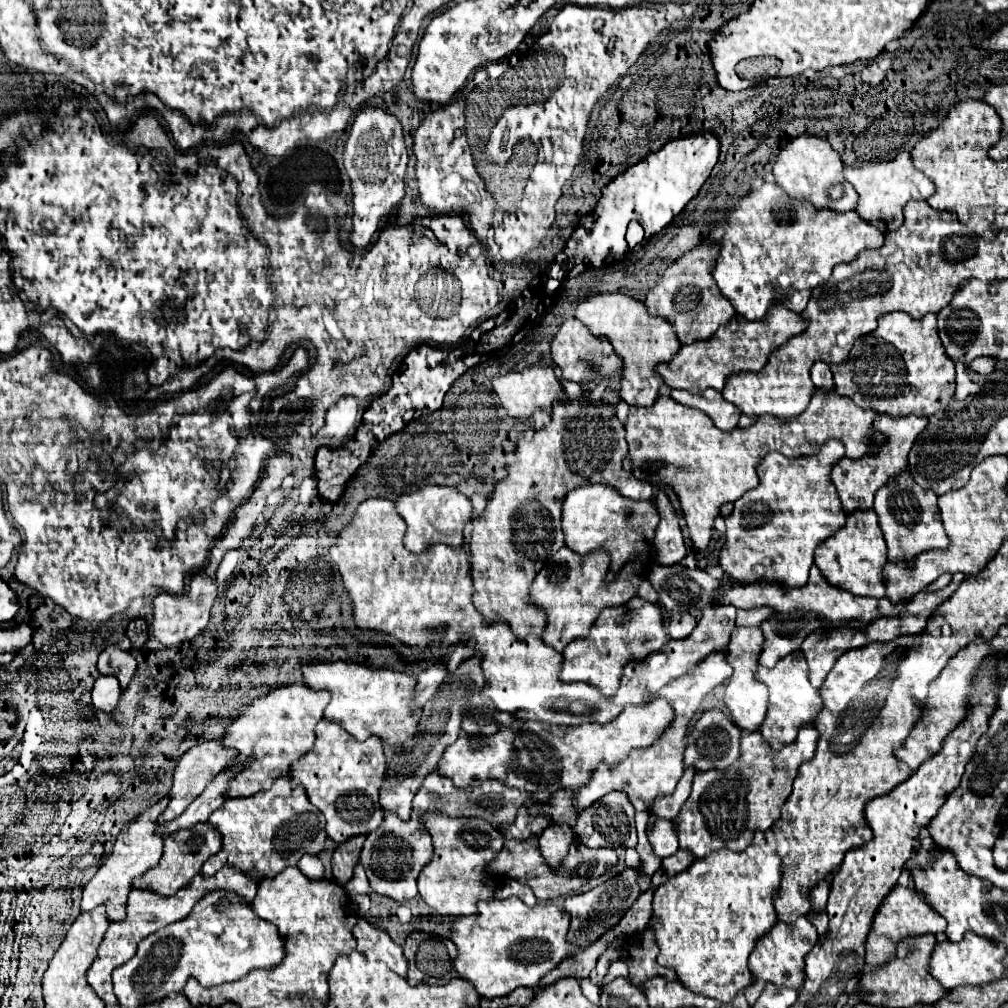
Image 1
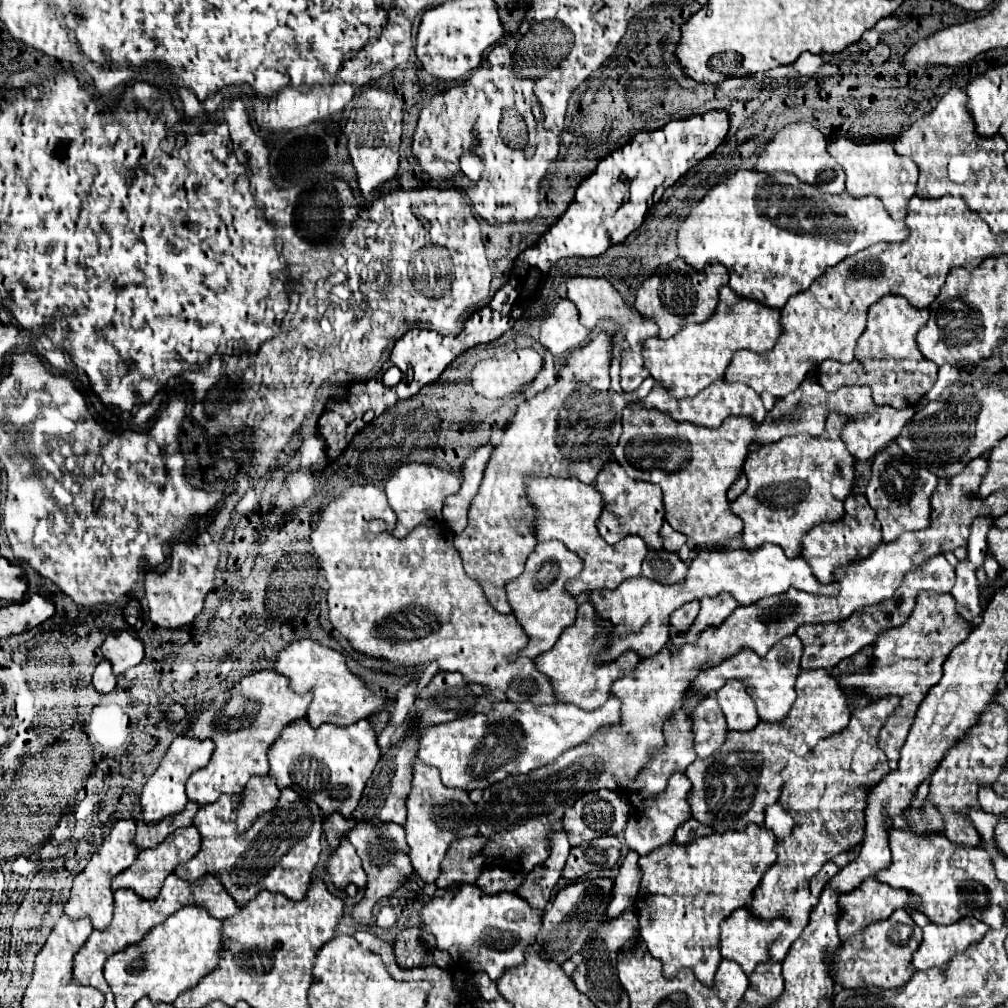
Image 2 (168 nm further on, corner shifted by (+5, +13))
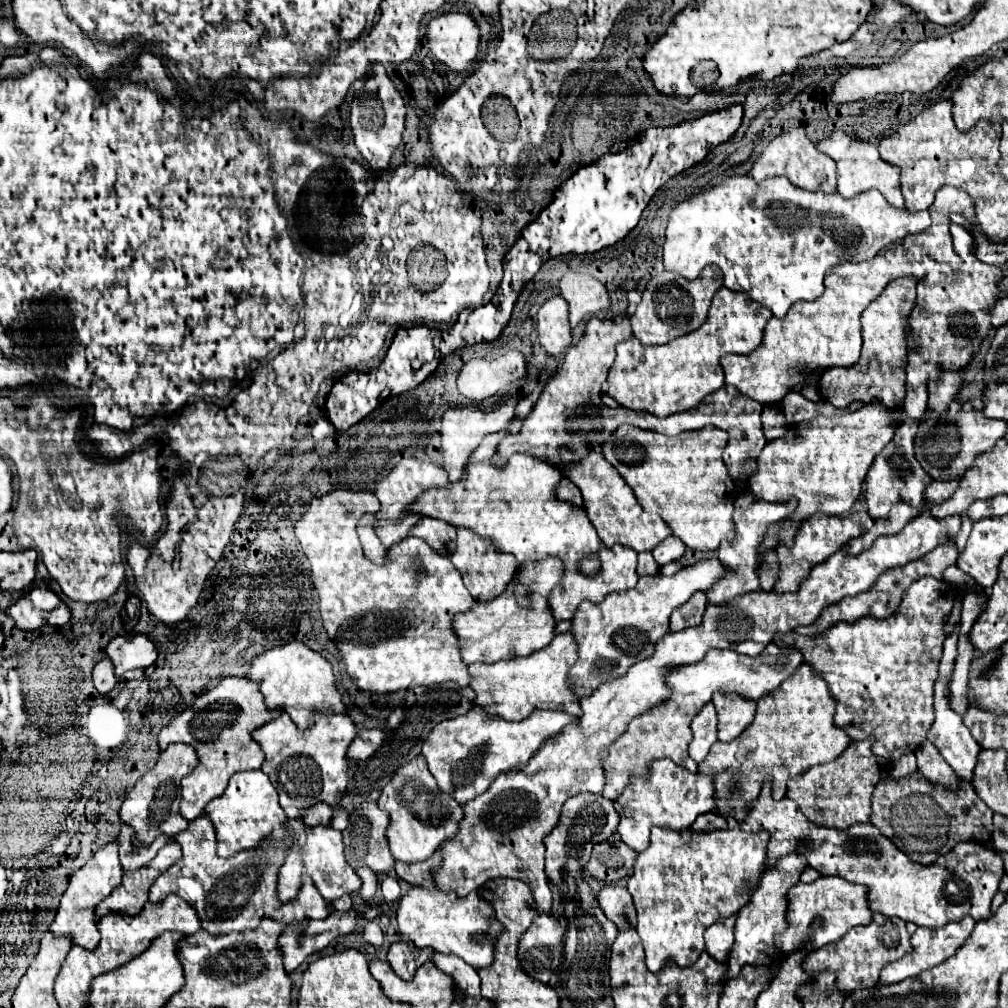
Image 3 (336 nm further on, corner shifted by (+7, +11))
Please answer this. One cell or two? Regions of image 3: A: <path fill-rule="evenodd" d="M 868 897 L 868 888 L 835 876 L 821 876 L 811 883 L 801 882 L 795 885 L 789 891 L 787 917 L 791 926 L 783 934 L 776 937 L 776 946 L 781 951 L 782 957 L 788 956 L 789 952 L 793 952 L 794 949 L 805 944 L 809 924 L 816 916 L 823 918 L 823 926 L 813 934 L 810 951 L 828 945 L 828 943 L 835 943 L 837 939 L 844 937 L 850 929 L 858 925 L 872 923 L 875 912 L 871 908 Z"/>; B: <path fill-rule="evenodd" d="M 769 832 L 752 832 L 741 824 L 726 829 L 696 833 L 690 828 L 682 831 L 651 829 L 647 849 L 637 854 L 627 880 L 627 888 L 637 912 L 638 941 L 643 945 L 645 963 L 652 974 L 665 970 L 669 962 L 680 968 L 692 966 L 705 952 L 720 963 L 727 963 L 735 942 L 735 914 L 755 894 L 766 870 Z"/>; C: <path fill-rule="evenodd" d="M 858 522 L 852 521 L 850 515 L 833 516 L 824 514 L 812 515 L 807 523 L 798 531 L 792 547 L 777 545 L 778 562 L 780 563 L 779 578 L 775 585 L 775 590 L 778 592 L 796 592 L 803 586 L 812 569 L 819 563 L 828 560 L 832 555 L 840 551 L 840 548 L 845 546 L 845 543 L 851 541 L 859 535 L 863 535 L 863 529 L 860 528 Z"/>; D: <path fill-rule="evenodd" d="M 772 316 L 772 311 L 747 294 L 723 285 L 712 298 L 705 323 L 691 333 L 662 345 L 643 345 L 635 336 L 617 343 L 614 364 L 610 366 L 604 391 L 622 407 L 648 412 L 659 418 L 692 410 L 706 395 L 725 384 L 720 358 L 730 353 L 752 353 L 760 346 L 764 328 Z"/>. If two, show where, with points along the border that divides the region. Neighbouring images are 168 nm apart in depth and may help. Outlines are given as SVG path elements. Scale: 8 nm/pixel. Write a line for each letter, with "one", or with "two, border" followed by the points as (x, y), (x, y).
A: one
B: two, border (734, 915), (731, 914), (714, 922), (703, 933), (705, 951)
C: one
D: one

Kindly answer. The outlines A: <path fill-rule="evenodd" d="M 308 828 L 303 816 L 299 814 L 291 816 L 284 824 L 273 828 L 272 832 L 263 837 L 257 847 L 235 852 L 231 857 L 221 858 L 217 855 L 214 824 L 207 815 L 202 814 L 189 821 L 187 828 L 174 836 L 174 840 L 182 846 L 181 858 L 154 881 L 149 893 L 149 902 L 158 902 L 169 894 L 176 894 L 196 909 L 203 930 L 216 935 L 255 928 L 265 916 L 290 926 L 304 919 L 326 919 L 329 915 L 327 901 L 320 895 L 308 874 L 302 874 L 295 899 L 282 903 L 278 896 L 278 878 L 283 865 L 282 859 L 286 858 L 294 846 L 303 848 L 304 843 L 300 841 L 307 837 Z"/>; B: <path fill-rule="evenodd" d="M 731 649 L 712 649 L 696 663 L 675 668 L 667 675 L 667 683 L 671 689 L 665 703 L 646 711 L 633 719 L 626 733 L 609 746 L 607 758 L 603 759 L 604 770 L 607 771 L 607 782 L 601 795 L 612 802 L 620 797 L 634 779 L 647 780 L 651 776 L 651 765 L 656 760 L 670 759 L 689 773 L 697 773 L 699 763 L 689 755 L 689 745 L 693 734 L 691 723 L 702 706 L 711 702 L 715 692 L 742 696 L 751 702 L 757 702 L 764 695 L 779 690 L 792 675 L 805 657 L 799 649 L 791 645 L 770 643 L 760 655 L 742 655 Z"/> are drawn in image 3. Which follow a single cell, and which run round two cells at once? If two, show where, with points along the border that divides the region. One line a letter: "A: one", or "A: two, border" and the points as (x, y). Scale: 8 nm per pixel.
A: one
B: one

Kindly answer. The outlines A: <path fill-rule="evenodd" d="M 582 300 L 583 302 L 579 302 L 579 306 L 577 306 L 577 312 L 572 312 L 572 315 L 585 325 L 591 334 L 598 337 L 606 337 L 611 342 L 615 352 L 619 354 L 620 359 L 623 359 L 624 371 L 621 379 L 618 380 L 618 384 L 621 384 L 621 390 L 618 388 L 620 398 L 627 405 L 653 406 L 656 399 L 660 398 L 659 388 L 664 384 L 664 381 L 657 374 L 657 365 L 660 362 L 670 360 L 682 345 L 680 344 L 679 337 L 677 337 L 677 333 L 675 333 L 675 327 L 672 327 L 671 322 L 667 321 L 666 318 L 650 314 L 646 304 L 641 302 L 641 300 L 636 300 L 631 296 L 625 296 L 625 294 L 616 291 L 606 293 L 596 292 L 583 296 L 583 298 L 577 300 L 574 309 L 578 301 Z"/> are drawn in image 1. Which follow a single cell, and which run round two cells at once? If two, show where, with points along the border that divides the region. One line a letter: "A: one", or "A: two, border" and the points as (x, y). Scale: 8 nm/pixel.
A: one

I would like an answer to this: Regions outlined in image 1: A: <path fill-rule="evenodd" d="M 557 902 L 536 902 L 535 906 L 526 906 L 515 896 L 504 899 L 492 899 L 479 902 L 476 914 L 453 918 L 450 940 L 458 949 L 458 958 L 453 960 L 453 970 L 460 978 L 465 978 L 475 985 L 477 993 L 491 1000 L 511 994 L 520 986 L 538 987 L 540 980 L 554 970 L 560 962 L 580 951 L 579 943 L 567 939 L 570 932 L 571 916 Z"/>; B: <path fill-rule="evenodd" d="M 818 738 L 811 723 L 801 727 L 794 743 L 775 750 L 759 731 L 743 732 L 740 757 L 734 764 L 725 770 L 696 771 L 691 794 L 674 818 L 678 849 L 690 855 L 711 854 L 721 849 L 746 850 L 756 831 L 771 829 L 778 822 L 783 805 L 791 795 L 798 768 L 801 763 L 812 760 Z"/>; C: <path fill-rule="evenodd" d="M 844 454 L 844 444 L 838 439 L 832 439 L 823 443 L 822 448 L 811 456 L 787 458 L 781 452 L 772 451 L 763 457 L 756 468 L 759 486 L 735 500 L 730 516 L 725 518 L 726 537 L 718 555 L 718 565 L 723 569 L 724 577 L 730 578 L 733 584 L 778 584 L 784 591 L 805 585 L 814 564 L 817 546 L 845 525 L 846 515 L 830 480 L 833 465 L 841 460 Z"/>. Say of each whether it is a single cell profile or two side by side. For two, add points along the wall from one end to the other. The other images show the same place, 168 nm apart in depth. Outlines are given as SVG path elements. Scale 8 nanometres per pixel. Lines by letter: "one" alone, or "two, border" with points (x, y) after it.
A: one
B: one
C: one

